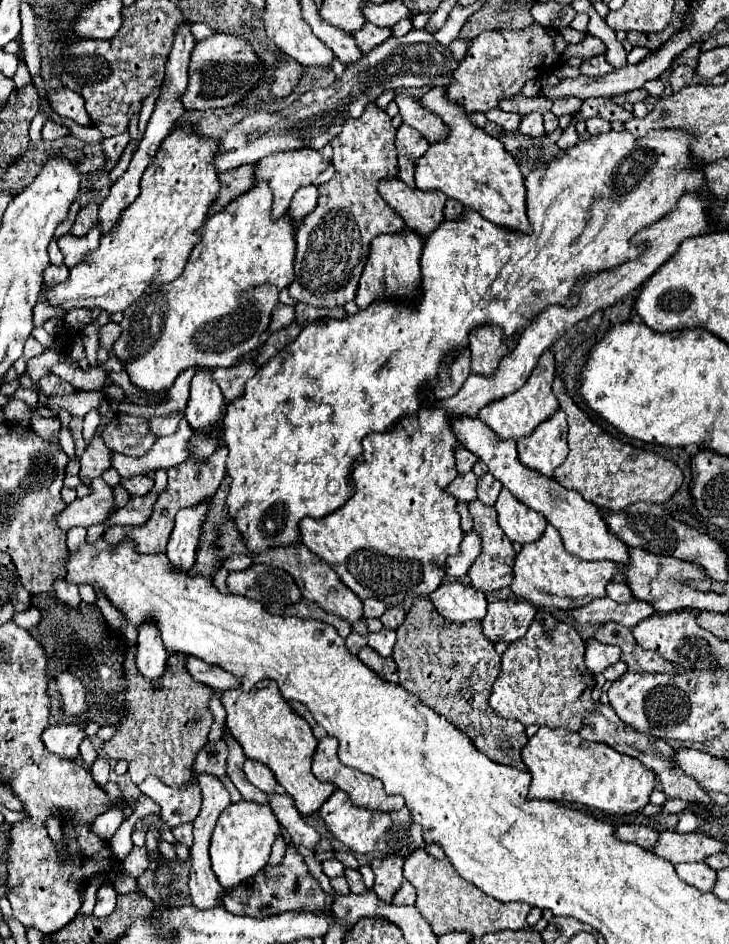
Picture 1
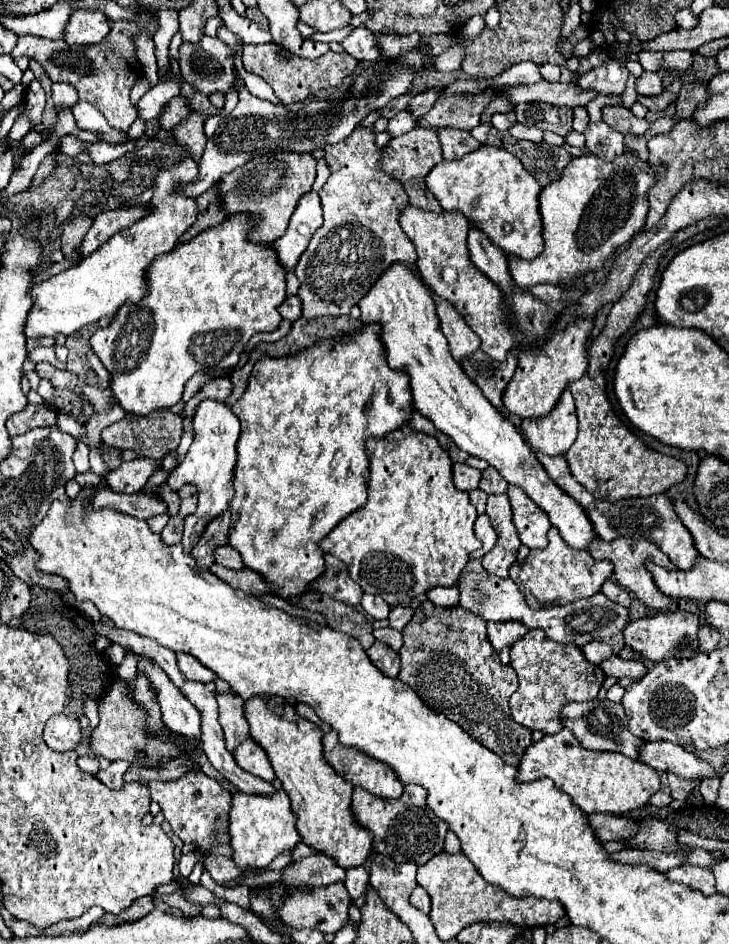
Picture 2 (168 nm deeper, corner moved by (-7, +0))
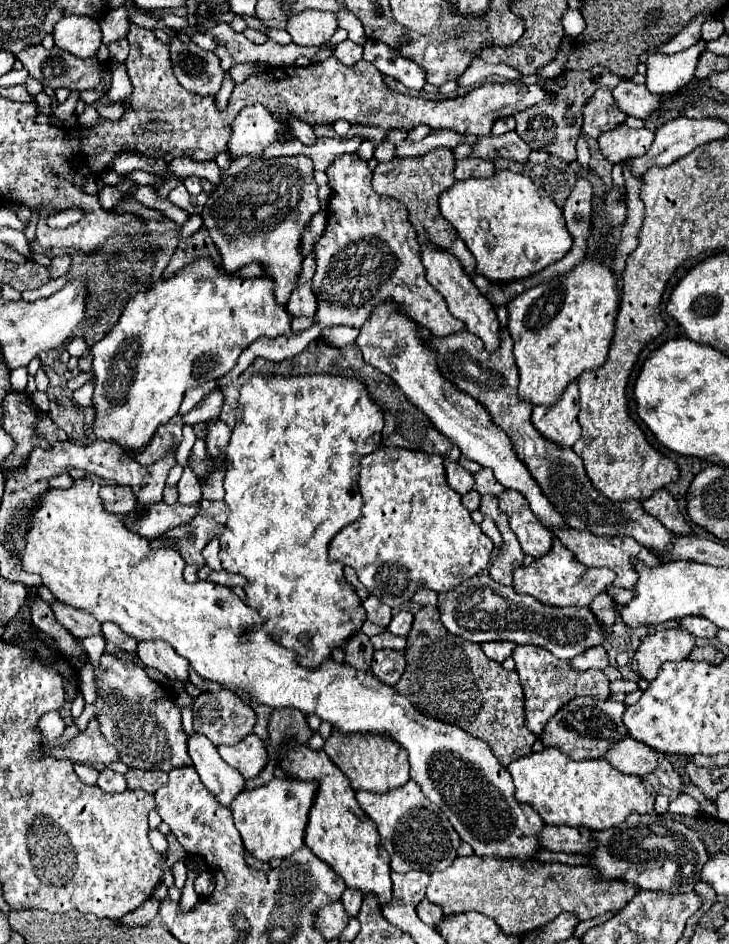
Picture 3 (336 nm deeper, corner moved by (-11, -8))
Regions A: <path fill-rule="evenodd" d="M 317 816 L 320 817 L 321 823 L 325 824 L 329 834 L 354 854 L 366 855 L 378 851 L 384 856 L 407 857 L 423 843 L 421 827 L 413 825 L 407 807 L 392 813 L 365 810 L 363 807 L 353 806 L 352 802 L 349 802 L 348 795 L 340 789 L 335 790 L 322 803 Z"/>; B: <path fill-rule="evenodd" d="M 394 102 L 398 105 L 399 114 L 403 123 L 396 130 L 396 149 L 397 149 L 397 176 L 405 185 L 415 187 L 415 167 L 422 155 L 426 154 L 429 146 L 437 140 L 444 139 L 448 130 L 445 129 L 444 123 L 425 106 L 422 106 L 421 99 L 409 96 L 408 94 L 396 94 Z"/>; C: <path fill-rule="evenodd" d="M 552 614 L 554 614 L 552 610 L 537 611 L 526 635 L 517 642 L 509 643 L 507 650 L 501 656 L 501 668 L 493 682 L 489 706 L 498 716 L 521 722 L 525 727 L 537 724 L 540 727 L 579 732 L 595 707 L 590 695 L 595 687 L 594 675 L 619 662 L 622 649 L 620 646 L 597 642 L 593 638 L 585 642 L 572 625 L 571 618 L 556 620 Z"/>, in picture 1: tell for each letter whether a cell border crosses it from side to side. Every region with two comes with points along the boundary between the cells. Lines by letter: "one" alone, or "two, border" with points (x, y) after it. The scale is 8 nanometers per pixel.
A: one
B: two, border (402, 123), (407, 123), (413, 127), (430, 144)
C: two, border (586, 642), (584, 662), (587, 669), (593, 675)

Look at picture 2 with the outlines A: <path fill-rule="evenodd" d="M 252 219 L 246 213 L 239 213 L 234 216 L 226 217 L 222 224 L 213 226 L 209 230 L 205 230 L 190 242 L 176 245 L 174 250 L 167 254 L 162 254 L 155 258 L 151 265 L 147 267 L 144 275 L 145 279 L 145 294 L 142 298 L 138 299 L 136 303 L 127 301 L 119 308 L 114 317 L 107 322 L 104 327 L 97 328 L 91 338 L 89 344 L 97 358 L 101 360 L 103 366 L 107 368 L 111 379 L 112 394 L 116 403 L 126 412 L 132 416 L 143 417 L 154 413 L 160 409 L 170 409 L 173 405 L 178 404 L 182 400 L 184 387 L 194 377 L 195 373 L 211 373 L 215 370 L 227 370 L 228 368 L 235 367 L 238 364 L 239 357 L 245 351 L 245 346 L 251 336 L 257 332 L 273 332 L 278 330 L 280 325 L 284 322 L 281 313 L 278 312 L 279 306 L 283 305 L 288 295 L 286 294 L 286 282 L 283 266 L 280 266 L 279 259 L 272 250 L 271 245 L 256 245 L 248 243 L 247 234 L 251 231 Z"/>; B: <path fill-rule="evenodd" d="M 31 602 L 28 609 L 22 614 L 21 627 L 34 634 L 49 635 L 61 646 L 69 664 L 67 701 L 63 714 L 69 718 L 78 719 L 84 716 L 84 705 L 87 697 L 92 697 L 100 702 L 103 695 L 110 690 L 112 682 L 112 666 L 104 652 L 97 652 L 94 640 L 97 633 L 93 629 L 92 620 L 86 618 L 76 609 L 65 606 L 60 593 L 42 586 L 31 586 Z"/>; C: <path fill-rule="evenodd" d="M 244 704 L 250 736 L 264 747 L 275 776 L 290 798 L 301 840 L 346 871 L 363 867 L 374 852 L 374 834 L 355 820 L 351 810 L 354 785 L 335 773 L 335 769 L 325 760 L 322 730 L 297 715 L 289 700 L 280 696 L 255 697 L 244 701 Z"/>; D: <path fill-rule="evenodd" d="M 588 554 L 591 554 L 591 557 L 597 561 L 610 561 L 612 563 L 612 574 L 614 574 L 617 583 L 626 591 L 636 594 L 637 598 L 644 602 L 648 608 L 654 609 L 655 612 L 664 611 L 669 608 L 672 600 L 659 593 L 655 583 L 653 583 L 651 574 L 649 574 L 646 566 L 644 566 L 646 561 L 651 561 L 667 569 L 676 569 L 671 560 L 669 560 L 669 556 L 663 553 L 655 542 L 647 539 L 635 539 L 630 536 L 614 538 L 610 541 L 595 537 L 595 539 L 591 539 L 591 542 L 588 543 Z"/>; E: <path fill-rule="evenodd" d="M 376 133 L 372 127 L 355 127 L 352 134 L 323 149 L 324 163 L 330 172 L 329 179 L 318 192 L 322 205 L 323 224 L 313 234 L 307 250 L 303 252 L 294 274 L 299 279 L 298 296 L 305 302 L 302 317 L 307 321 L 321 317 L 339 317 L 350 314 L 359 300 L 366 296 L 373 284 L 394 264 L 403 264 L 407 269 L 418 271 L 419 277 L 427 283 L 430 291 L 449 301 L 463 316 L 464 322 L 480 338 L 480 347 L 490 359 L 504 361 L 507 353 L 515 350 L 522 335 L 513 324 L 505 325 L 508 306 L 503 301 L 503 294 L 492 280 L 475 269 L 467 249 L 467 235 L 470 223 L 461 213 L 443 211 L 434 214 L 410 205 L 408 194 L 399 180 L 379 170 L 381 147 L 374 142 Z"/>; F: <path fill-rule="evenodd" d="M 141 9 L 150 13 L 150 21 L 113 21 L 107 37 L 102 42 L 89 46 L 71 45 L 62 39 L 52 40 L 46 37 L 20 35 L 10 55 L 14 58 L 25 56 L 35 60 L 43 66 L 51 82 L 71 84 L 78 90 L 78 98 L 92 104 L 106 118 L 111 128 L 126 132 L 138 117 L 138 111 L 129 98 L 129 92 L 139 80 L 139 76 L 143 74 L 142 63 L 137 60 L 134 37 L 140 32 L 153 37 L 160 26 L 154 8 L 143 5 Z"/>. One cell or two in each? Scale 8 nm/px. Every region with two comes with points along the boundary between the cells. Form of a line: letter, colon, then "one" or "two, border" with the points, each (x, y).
A: one
B: one
C: one
D: one
E: two, border (409, 205), (401, 212), (399, 222), (400, 227), (412, 243), (417, 254), (416, 269)
F: one

